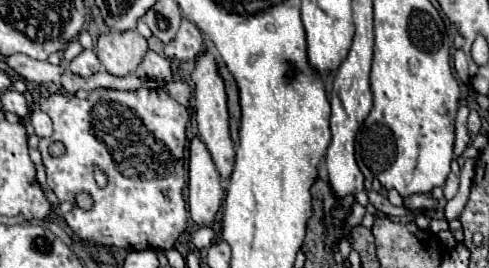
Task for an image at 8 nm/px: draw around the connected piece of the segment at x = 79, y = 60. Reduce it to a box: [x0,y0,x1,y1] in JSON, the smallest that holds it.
[70,49,102,77]

